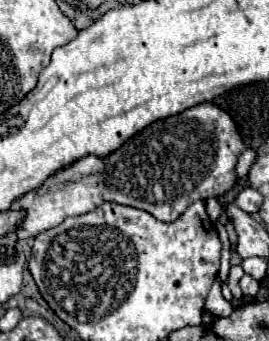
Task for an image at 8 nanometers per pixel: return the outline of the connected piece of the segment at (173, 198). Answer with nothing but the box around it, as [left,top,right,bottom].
[16,103,246,237]

